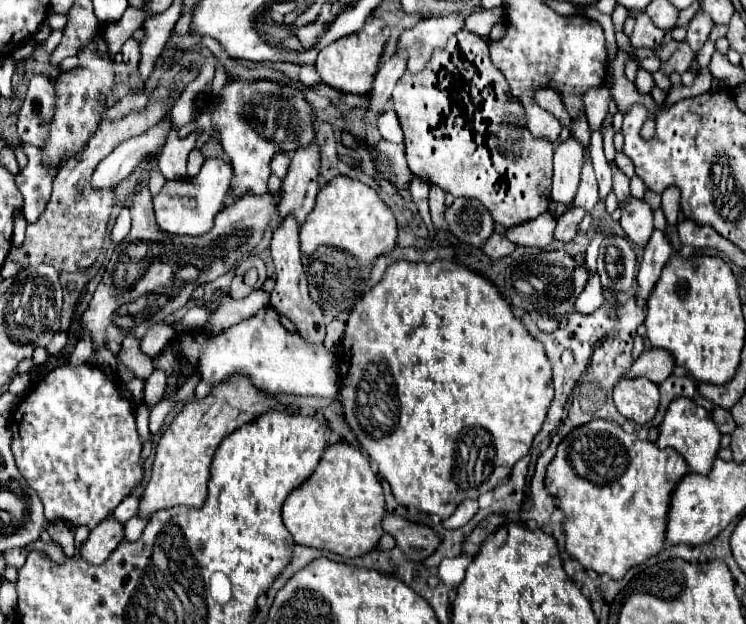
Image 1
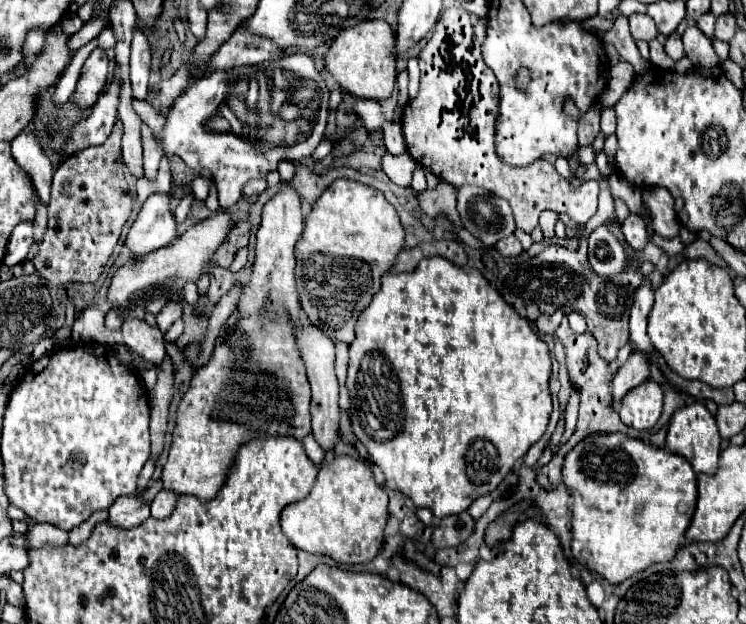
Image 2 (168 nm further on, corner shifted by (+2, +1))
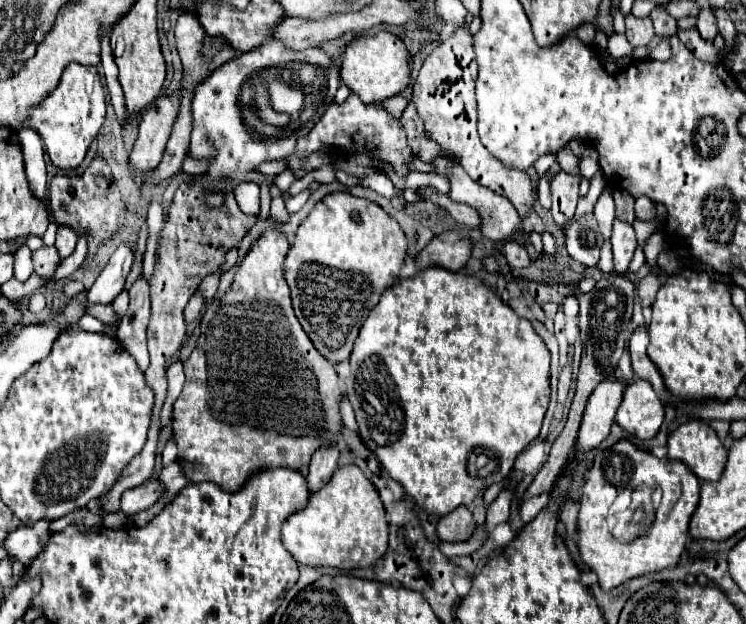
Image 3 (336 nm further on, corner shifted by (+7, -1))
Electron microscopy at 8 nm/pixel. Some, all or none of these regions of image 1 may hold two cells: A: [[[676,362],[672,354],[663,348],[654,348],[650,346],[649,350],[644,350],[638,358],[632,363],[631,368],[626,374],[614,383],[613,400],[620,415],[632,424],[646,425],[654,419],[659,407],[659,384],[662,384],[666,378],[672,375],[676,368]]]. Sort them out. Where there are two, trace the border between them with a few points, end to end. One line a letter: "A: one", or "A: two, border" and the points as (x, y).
A: two, border (626, 373), (630, 377), (647, 377), (658, 385)

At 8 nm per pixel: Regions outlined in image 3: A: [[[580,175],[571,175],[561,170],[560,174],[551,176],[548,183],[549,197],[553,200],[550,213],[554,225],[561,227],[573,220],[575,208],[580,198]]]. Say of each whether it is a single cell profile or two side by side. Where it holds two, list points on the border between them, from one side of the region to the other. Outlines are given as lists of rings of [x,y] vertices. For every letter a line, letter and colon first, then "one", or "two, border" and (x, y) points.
A: one

